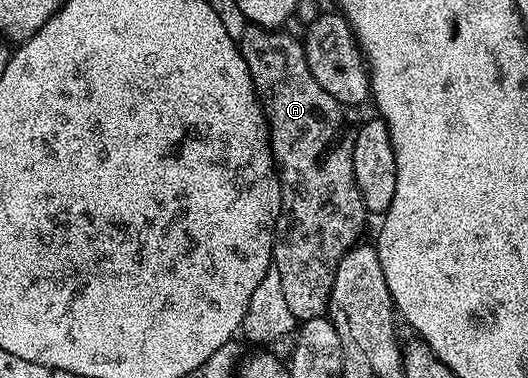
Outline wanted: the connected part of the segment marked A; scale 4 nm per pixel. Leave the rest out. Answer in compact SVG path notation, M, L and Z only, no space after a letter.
M249 25L243 31L239 44L251 71L257 100L269 124L273 161L281 180L281 214L277 220L277 236L273 238L272 268L279 271L279 283L283 283L283 296L287 298L287 308L291 310L294 322L300 323L326 316L335 271L347 251L362 240L367 210L355 183L355 163L351 163L354 130L345 129L342 105L327 95L327 91L319 87L315 75L311 75L304 44L285 32L289 31Z

